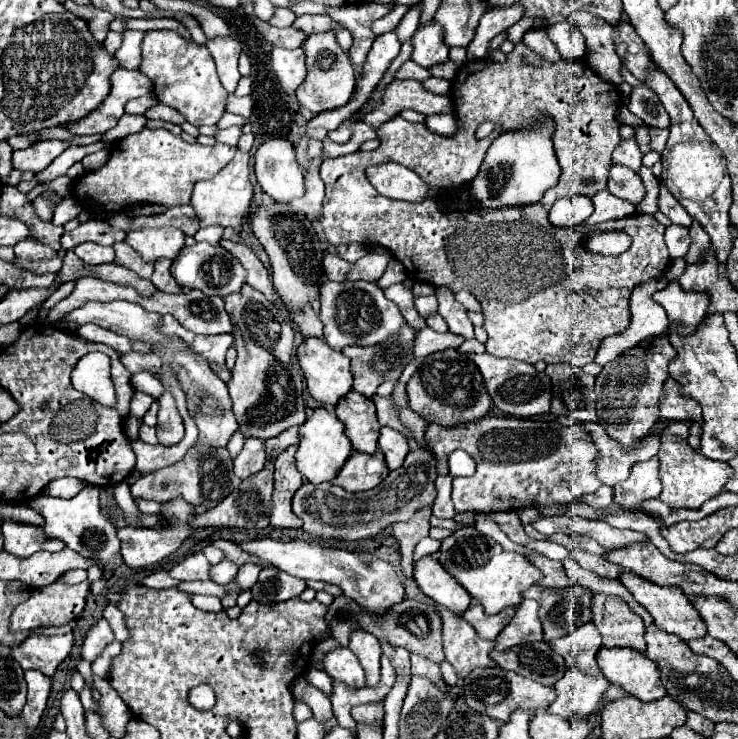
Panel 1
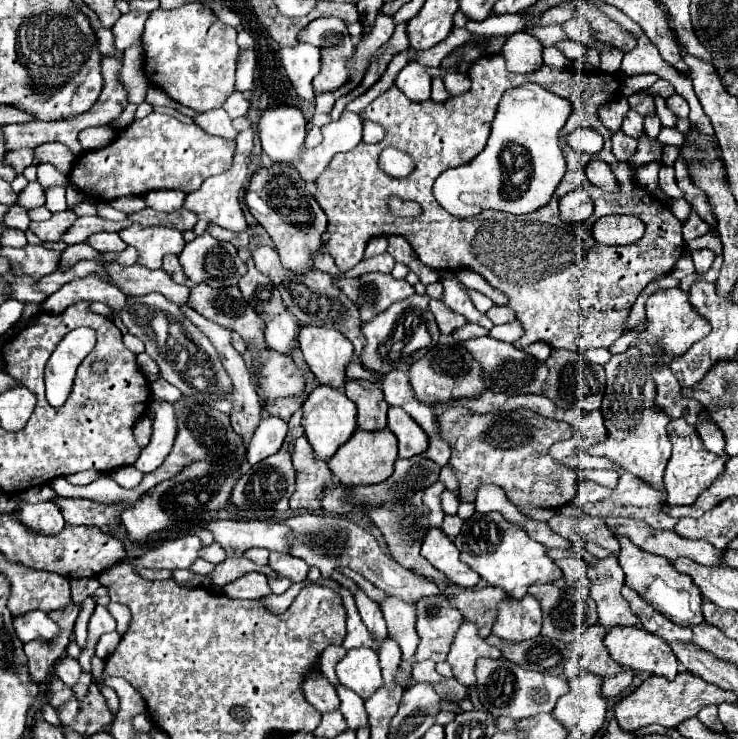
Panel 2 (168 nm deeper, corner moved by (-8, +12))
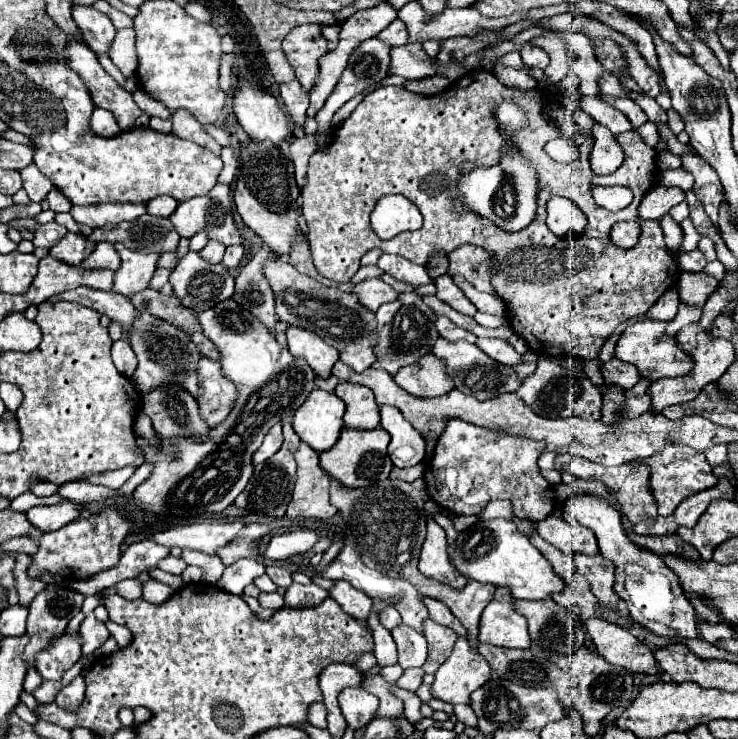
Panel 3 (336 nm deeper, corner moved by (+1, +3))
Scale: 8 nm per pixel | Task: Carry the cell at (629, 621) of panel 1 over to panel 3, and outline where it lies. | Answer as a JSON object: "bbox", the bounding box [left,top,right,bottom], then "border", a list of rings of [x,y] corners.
{"bbox":[574,555,620,611],"border":[[[574,555],[574,563],[578,567],[578,573],[590,583],[594,597],[598,599],[598,609],[610,609],[618,611],[620,597],[616,597],[612,585],[614,585],[614,565],[602,555],[588,557],[588,555]]]}

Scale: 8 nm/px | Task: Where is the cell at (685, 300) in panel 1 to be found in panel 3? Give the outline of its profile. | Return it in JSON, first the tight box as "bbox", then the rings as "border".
{"bbox":[616,317,694,381],"border":[[[644,317],[644,319],[636,321],[634,325],[628,325],[616,345],[616,357],[620,361],[636,365],[640,375],[648,377],[652,381],[662,379],[662,377],[678,377],[678,375],[688,373],[694,367],[694,359],[688,357],[688,353],[684,353],[678,347],[676,337],[668,335],[666,327],[668,327],[668,321],[658,321],[658,319],[650,319],[650,317]]]}

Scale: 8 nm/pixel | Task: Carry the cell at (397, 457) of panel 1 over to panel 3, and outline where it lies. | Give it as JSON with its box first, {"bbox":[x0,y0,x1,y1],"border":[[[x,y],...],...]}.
{"bbox":[380,405,424,467],"border":[[[382,405],[380,407],[380,427],[386,429],[392,437],[388,445],[388,455],[394,467],[412,467],[422,463],[424,459],[424,437],[402,417],[396,407]]]}

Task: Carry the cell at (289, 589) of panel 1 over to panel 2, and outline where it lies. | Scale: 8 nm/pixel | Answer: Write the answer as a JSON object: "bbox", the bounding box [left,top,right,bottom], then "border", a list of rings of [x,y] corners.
{"bbox":[269,552,309,582],"border":[[[271,552],[269,556],[269,566],[283,578],[289,578],[291,582],[303,582],[307,578],[307,570],[309,566],[299,560],[293,558],[289,554],[281,554],[281,552]]]}

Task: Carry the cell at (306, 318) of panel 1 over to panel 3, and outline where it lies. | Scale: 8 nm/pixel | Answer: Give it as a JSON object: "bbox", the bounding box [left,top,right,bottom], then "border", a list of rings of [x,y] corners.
{"bbox":[262,259,376,371],"border":[[[266,259],[262,267],[264,277],[268,279],[274,297],[276,297],[276,313],[282,321],[294,327],[302,327],[320,335],[328,345],[336,347],[342,353],[342,361],[350,365],[354,371],[364,371],[370,367],[374,359],[374,337],[376,337],[376,319],[374,313],[364,309],[354,293],[344,293],[340,289],[330,289],[308,275],[298,273],[284,259]]]}

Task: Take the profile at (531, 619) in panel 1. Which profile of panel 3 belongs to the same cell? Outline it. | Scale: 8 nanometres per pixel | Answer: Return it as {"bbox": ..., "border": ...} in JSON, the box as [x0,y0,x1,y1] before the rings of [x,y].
{"bbox":[480,589,530,647],"border":[[[496,589],[494,599],[488,603],[480,617],[480,643],[498,647],[530,647],[526,619],[514,611],[508,589]]]}

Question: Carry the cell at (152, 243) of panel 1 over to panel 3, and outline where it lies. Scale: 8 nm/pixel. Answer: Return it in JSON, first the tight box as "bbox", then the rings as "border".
{"bbox":[112,243,160,295],"border":[[[116,243],[116,251],[120,253],[120,267],[116,271],[116,281],[112,291],[122,295],[132,295],[150,285],[150,279],[156,271],[160,253],[144,253],[126,249],[122,243]]]}

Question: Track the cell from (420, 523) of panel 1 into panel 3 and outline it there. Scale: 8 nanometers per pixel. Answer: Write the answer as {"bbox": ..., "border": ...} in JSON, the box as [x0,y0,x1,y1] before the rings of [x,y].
{"bbox":[432,637,490,703],"border":[[[458,637],[452,655],[436,671],[432,693],[446,703],[470,703],[470,693],[484,685],[490,675],[488,661],[470,647],[466,637]]]}

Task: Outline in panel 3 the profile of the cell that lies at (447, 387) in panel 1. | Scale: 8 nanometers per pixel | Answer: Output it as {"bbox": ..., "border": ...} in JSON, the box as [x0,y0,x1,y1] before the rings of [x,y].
{"bbox":[394,353,454,397],"border":[[[432,353],[424,355],[416,365],[408,365],[394,375],[394,381],[414,397],[440,397],[454,389],[454,381],[446,373],[446,363]]]}

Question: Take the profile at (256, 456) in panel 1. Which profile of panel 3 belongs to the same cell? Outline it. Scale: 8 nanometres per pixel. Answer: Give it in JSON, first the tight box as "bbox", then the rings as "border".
{"bbox":[252,423,282,465],"border":[[[276,423],[276,425],[266,433],[264,443],[262,443],[262,445],[258,447],[258,451],[252,455],[252,463],[258,465],[258,463],[270,459],[270,457],[280,449],[280,445],[282,445],[282,425]]]}

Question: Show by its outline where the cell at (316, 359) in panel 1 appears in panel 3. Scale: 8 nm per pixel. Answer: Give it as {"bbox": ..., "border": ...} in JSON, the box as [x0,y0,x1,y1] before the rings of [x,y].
{"bbox":[286,327,338,379],"border":[[[288,327],[286,337],[292,357],[302,357],[322,379],[328,379],[332,375],[332,367],[338,361],[338,353],[334,347],[326,345],[316,333],[298,327]]]}

